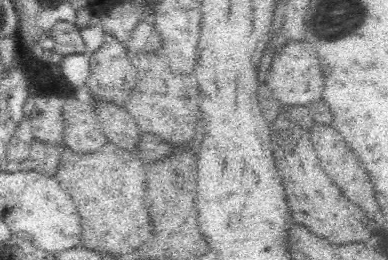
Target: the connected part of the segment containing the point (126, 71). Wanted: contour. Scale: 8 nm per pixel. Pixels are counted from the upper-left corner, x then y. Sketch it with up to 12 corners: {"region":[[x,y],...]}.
{"region":[[114,34],[91,53],[94,99],[125,105],[131,55]]}

